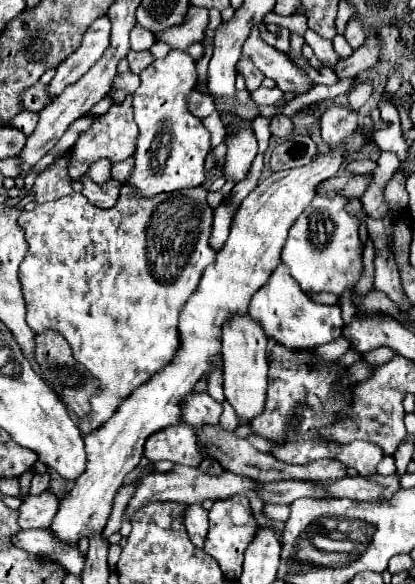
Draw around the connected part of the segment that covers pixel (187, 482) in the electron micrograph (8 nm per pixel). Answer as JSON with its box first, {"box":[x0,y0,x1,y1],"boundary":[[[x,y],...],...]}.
{"box":[126,465,254,515],"boundary":[[[176,465],[170,473],[152,473],[148,475],[136,489],[134,497],[128,501],[128,509],[126,513],[132,515],[138,507],[150,503],[150,501],[182,501],[182,503],[202,503],[204,499],[228,499],[232,497],[236,491],[244,491],[244,489],[254,489],[254,481],[228,473],[224,471],[222,475],[208,475],[202,473],[196,467],[184,467],[184,465]]]}

